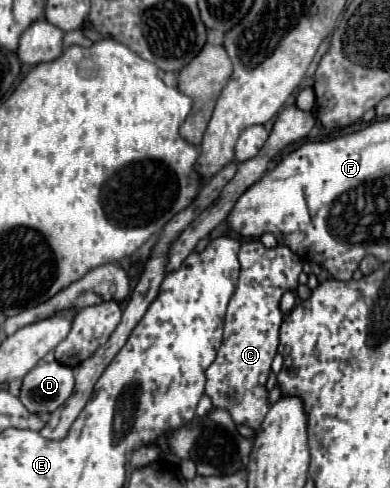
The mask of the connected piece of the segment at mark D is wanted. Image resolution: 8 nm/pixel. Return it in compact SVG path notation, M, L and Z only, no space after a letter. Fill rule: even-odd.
M41 361L23 377L19 399L29 413L49 415L71 397L73 387L75 379L69 367Z

